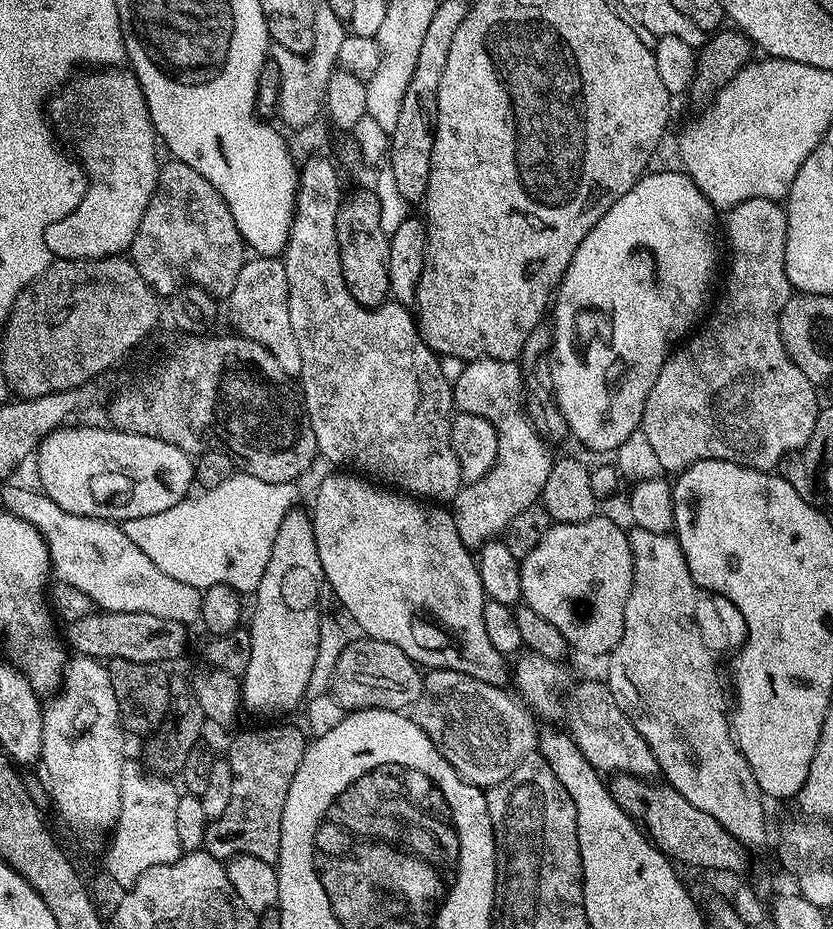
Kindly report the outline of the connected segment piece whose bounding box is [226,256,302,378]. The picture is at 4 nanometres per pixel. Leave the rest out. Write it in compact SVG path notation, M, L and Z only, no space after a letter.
M271 256L245 259L238 274L238 282L234 282L234 290L226 298L226 304L232 307L235 331L266 346L266 350L270 350L270 354L276 356L278 366L282 366L282 370L286 370L288 376L299 377L302 370L302 350L298 350L294 329L290 326L288 283L283 259Z

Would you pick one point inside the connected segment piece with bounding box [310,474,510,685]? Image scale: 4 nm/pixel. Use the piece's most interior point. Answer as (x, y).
(399, 567)

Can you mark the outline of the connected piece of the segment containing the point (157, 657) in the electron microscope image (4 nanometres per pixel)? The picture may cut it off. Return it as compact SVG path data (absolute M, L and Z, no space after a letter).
M98 610L91 616L78 618L67 625L66 631L67 647L81 656L91 656L101 662L125 660L164 666L167 665L167 660L176 660L183 654L184 647L188 644L189 629L182 622L170 622L170 618L158 618L155 614Z

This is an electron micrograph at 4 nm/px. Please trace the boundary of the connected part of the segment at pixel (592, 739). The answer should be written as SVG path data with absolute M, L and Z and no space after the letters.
M600 681L584 682L578 687L575 685L567 697L564 710L565 708L568 722L566 728L569 735L586 754L587 761L596 769L606 774L636 776L644 779L653 779L659 773L654 752L638 734L637 728L626 714L623 714L607 683Z

